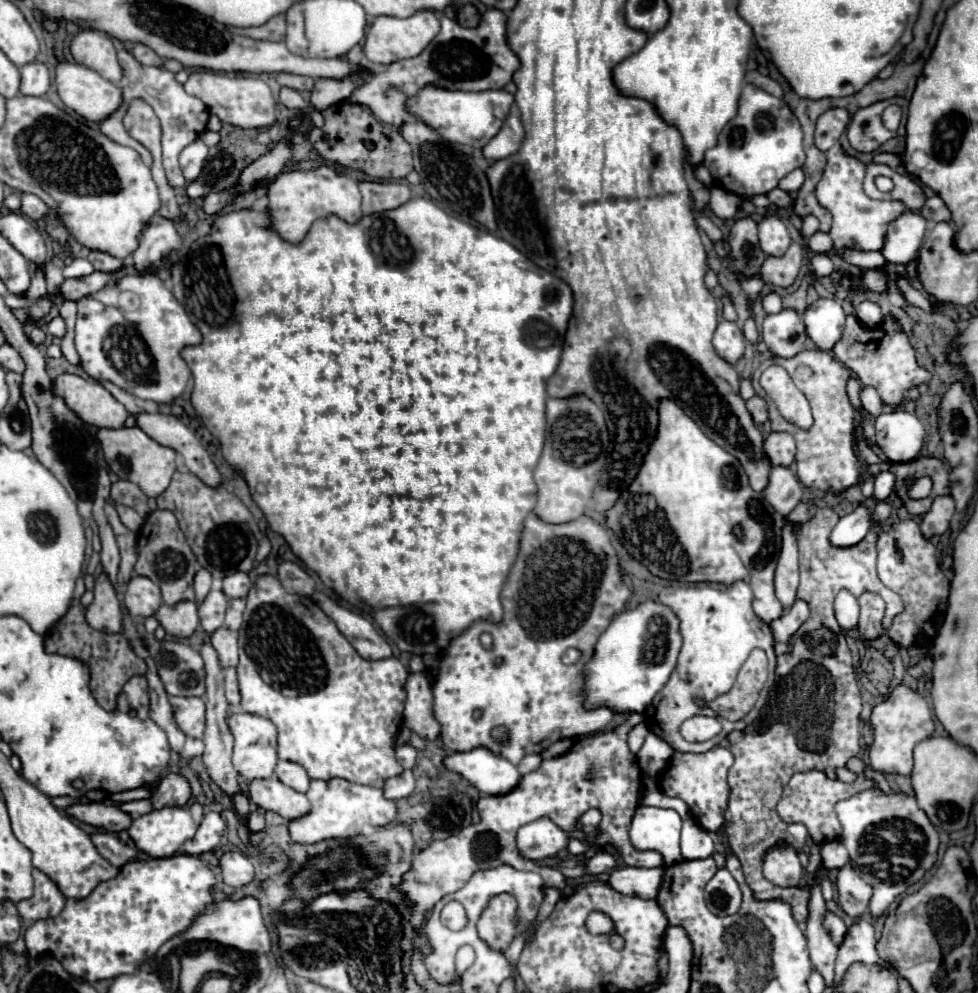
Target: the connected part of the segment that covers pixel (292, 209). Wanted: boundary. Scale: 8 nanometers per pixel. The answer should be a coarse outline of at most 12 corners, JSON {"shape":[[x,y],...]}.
{"shape":[[330,166],[268,184],[272,230],[300,244],[318,218],[362,218],[360,190]]}

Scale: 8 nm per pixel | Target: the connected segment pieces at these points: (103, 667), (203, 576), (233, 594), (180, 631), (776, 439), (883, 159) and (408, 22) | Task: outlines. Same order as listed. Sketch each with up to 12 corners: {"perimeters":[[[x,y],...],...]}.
{"perimeters":[[[78,578],[70,610],[44,638],[50,654],[90,668],[90,690],[114,710],[122,686],[146,674],[122,632],[88,626]],[[198,570],[194,576],[196,604],[202,604],[212,586],[212,574]],[[246,572],[224,578],[228,598],[244,598],[252,586]],[[190,600],[156,610],[156,620],[170,636],[188,638],[198,628]],[[770,432],[764,450],[772,466],[790,466],[796,442],[788,432]],[[877,153],[873,161],[893,169],[902,158],[891,153]],[[430,10],[378,16],[366,34],[370,62],[418,56],[440,32]]]}

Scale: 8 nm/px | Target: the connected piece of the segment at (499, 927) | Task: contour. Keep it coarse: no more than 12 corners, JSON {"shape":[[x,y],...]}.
{"shape":[[496,894],[476,924],[478,936],[506,952],[516,936],[518,902]]}

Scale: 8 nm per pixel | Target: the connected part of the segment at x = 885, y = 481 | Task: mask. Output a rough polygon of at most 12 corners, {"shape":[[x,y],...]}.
{"shape":[[880,472],[874,480],[874,496],[886,500],[894,488],[892,472]]}

